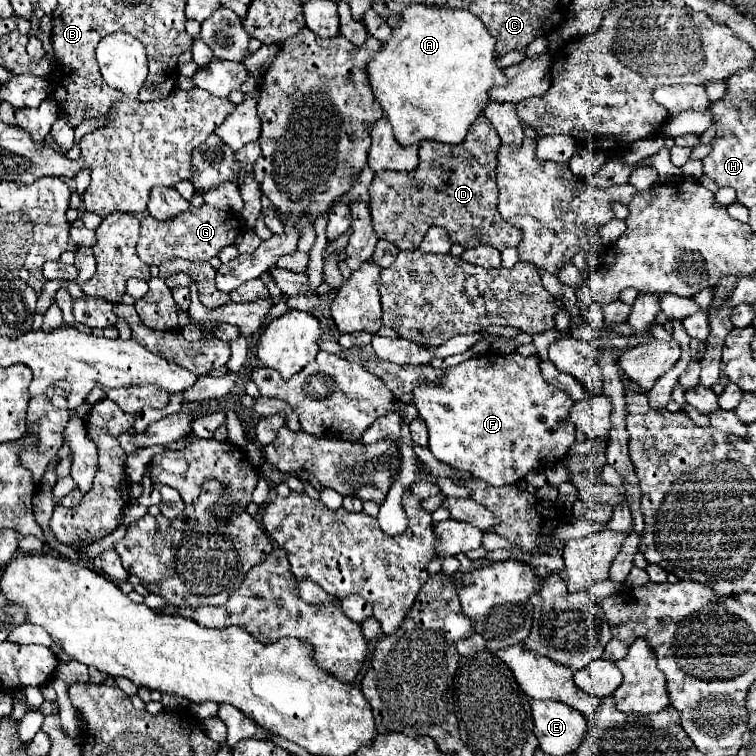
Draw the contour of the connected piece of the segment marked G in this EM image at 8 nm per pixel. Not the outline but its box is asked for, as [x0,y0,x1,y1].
[136,205,244,265]

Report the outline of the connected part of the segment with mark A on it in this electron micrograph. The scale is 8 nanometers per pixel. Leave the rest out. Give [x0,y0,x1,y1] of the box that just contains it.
[366,5,506,145]

